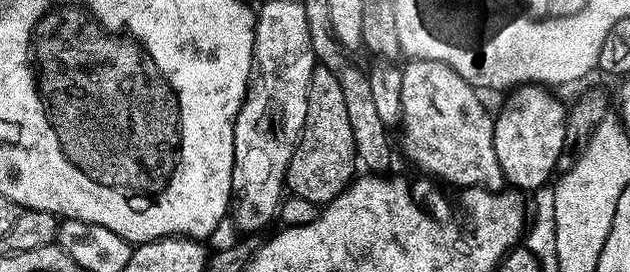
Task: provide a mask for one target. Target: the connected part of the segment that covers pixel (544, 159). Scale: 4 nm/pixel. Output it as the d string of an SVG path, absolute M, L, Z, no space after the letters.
M521 85L507 94L504 110L493 120L494 155L498 155L498 167L502 167L505 182L517 191L535 191L553 180L556 160L566 139L566 107L543 85Z

